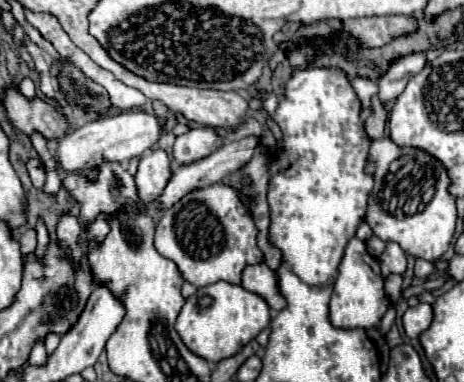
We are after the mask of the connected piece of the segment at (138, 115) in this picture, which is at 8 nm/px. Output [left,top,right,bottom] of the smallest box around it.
[51,109,163,173]

